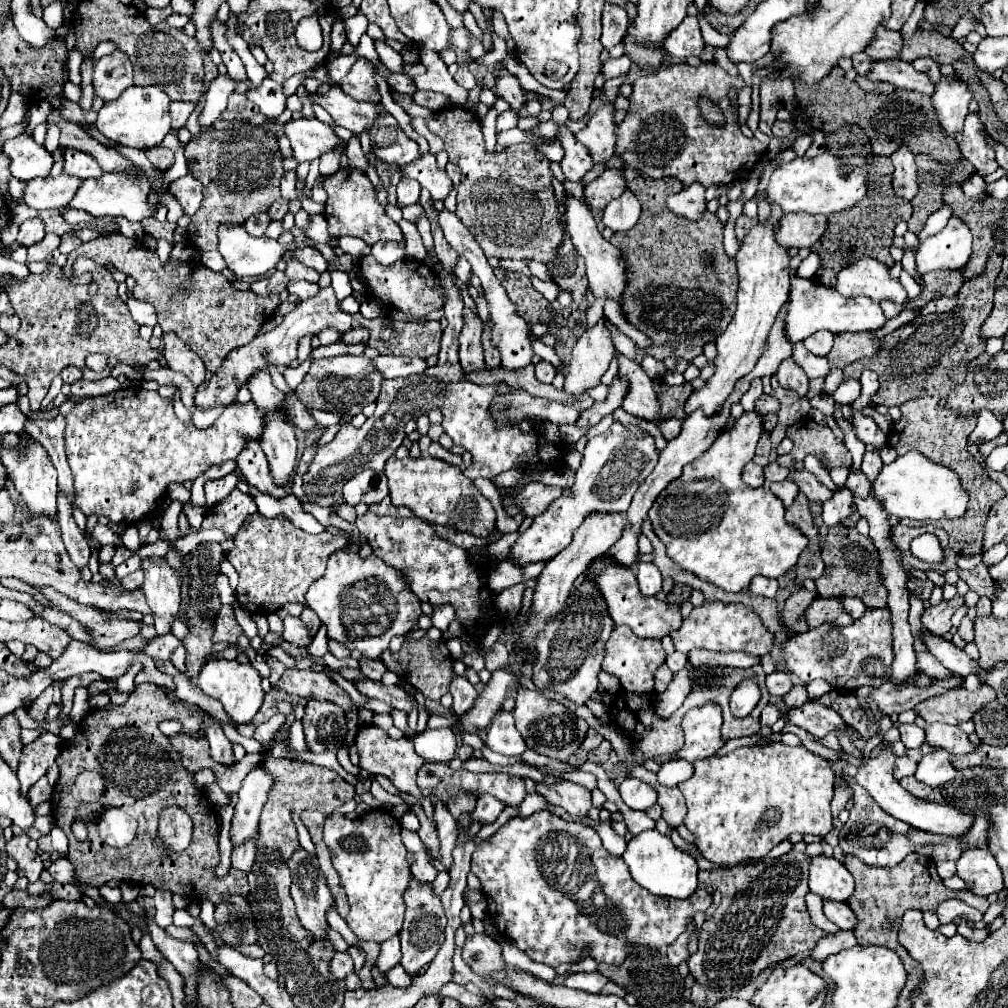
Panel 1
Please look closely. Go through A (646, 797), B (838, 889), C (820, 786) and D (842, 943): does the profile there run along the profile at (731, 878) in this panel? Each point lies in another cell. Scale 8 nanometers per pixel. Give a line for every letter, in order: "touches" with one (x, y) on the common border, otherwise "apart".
A: apart
B: touches (809, 874)
C: touches (732, 866)
D: touches (817, 942)

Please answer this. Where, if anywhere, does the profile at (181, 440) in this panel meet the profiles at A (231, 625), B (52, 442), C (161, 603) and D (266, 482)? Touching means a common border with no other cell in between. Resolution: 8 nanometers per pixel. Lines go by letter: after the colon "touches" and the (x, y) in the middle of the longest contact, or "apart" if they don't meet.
A: apart
B: touches (70, 467)
C: apart
D: touches (244, 446)

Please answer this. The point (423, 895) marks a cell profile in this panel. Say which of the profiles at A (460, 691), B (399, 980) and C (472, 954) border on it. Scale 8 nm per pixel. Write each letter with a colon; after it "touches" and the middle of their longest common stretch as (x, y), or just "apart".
A: apart
B: touches (405, 970)
C: apart

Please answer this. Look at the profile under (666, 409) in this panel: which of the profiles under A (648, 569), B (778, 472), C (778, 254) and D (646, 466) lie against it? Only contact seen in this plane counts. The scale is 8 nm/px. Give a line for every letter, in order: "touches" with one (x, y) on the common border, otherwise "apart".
A: apart
B: apart
C: touches (684, 403)
D: apart

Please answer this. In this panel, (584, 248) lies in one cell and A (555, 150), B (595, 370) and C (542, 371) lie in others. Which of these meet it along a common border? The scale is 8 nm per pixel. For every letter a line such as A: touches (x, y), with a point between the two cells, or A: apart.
A: apart
B: touches (594, 325)
C: apart

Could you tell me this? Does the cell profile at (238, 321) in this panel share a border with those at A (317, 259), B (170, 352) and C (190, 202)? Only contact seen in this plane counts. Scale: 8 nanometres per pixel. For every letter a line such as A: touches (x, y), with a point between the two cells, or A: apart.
A: apart
B: touches (190, 349)
C: apart

